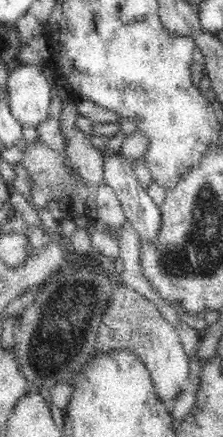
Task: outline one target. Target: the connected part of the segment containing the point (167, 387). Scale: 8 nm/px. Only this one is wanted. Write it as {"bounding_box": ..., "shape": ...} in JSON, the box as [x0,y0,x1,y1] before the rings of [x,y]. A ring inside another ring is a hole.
{"bounding_box":[96,282,190,404],"shape":[[[116,282],[116,294],[112,298],[112,304],[104,312],[102,324],[100,324],[100,341],[96,347],[98,353],[106,351],[132,351],[144,360],[148,367],[152,380],[155,382],[158,398],[168,404],[173,401],[180,392],[188,386],[190,376],[190,360],[184,352],[184,348],[178,338],[178,332],[170,326],[168,320],[160,315],[157,306],[140,296],[131,287]]]}

